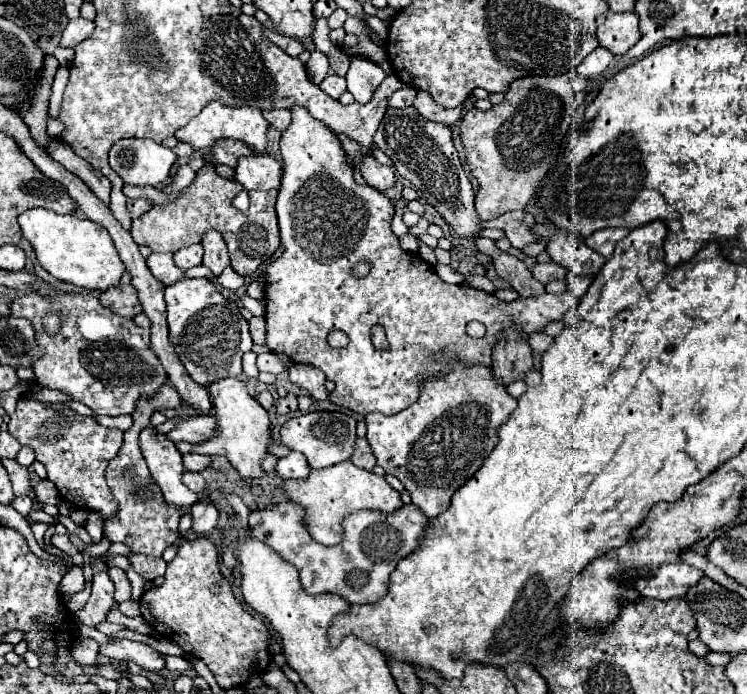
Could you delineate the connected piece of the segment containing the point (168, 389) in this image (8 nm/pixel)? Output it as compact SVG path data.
M164 384L154 398L144 398L138 402L136 412L132 414L134 426L124 432L124 444L118 452L118 456L106 466L106 482L112 490L114 500L118 502L118 514L114 518L104 520L104 536L110 542L122 542L126 544L132 552L140 552L146 556L156 556L160 558L162 552L176 542L178 538L178 522L188 510L178 510L176 506L170 506L162 502L162 492L158 490L158 484L150 478L150 470L146 466L146 460L142 456L142 450L138 446L138 434L142 428L148 426L150 416L156 412L156 408L178 408L182 404L178 392L170 386Z

